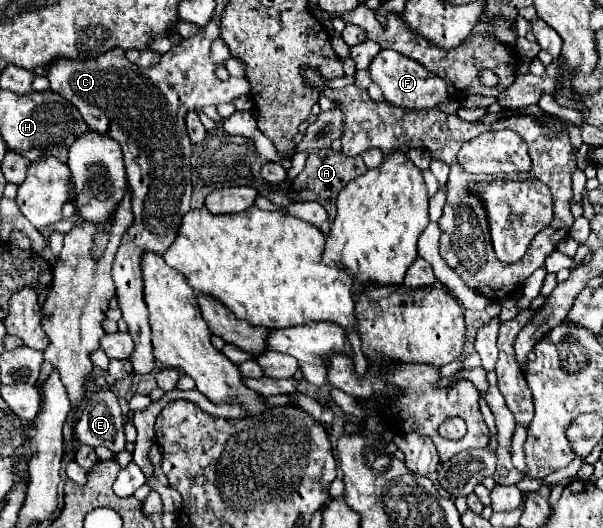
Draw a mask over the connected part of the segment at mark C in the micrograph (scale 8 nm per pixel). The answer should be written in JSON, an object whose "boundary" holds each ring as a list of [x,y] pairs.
{"boundary":[[[216,22],[204,26],[204,30],[198,36],[192,36],[182,40],[162,56],[162,60],[152,68],[140,68],[124,58],[124,50],[114,48],[112,52],[106,52],[104,56],[98,56],[96,60],[64,60],[64,64],[52,64],[48,68],[48,80],[50,88],[64,98],[68,98],[82,114],[86,124],[94,128],[98,134],[108,136],[116,140],[122,146],[124,152],[124,164],[128,174],[128,184],[132,190],[132,212],[136,216],[136,224],[128,228],[124,234],[120,248],[116,252],[114,264],[112,264],[112,278],[116,284],[116,298],[122,310],[122,318],[128,324],[128,332],[134,340],[134,354],[132,354],[132,366],[134,374],[150,374],[154,368],[154,356],[152,356],[152,342],[150,342],[150,324],[148,324],[148,310],[144,304],[144,280],[142,280],[142,256],[144,252],[162,254],[172,244],[176,230],[182,222],[182,216],[190,210],[190,138],[186,136],[184,116],[188,110],[200,110],[208,104],[220,104],[234,100],[230,94],[230,88],[216,88],[216,74],[214,70],[218,64],[210,58],[210,28],[216,28]]]}

